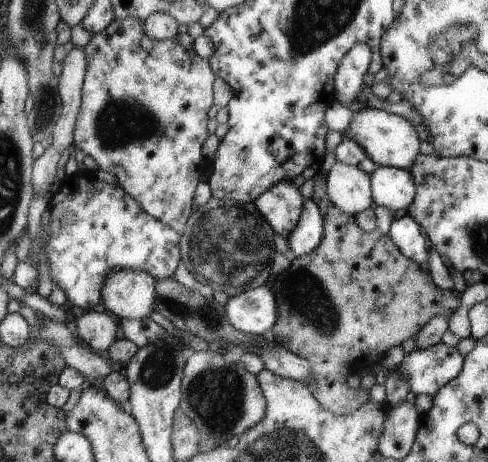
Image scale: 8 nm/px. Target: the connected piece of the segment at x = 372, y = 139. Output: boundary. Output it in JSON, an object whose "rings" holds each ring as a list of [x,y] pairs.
{"rings":[[[360,106],[354,111],[352,119],[341,135],[353,139],[376,165],[382,167],[406,169],[411,166],[415,155],[418,154],[419,138],[411,124],[403,117],[389,114],[381,109]]]}

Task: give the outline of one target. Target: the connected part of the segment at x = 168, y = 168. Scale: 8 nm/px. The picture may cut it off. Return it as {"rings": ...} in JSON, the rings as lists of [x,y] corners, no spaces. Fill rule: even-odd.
{"rings":[[[126,18],[126,19],[115,19],[105,30],[98,32],[97,34],[93,35],[91,42],[83,48],[83,52],[85,52],[85,56],[87,56],[87,74],[85,74],[85,82],[83,85],[83,104],[81,107],[81,112],[79,113],[76,129],[74,132],[74,144],[77,148],[83,150],[87,155],[92,157],[98,164],[99,168],[104,171],[110,172],[117,178],[117,182],[119,182],[119,186],[123,187],[140,205],[142,208],[147,212],[150,213],[151,216],[154,216],[157,220],[163,221],[170,225],[172,229],[176,233],[181,234],[183,232],[185,226],[185,220],[189,218],[191,214],[191,198],[193,198],[193,190],[195,190],[195,186],[197,186],[197,182],[199,182],[199,176],[205,172],[205,164],[209,164],[209,160],[205,160],[203,156],[201,156],[201,142],[207,138],[207,128],[205,128],[205,124],[207,124],[207,110],[209,110],[209,106],[214,104],[214,100],[211,100],[211,82],[213,82],[213,69],[210,67],[210,61],[208,59],[199,58],[193,49],[186,49],[183,48],[176,40],[173,39],[161,39],[155,40],[150,39],[143,30],[143,24],[139,22],[137,19]]]}

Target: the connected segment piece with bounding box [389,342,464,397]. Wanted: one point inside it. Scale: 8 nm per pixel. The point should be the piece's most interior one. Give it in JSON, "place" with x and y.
{"place":[426,370]}

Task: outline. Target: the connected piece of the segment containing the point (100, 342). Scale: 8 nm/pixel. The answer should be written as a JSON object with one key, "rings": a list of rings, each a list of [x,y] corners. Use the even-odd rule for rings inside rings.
{"rings":[[[93,309],[86,310],[77,321],[75,321],[77,328],[77,336],[86,342],[91,349],[103,355],[107,353],[108,348],[121,335],[121,324],[119,320],[109,314],[97,313]]]}

